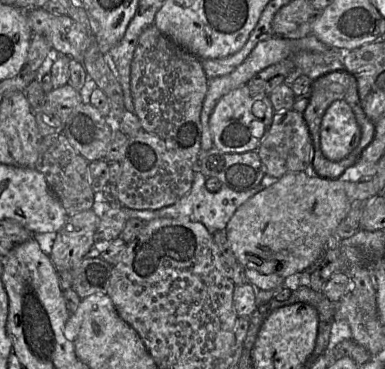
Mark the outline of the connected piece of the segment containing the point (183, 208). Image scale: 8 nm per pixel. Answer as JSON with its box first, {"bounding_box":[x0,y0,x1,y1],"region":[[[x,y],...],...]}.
{"bounding_box":[124,171,262,234],"region":[[[195,171],[194,179],[189,191],[170,206],[157,210],[136,210],[124,207],[124,211],[126,212],[128,219],[139,218],[145,222],[157,218],[190,219],[191,221],[199,221],[204,224],[211,234],[214,234],[216,231],[224,230],[235,211],[249,198],[262,190],[261,183],[254,188],[244,191],[235,191],[223,184],[217,192],[210,192],[205,185],[206,179],[207,176],[201,171]]]}

